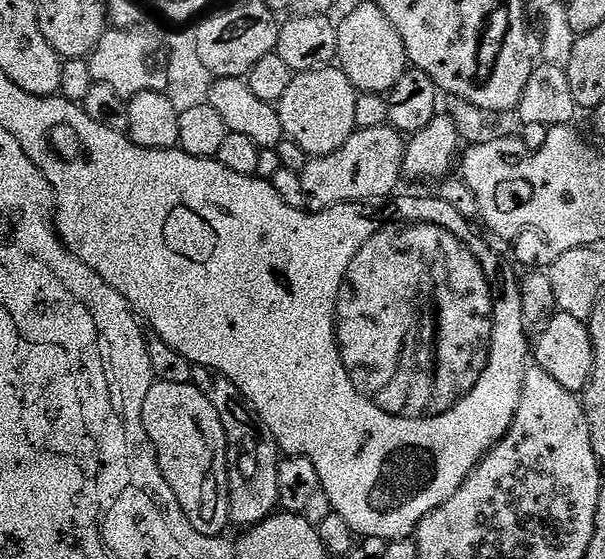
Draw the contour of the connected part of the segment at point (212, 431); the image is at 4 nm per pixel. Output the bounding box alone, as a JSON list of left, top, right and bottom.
[141,382,230,536]

